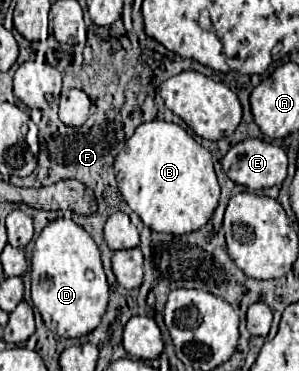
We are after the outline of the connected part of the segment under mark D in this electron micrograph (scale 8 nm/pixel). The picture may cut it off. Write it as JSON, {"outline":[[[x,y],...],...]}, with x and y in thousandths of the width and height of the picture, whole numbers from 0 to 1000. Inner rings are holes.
{"outline":[[[227,582],[187,588],[134,625],[100,712],[107,819],[134,841],[154,884],[207,911],[301,900],[355,841],[361,760],[341,728],[334,674],[294,625]]]}

